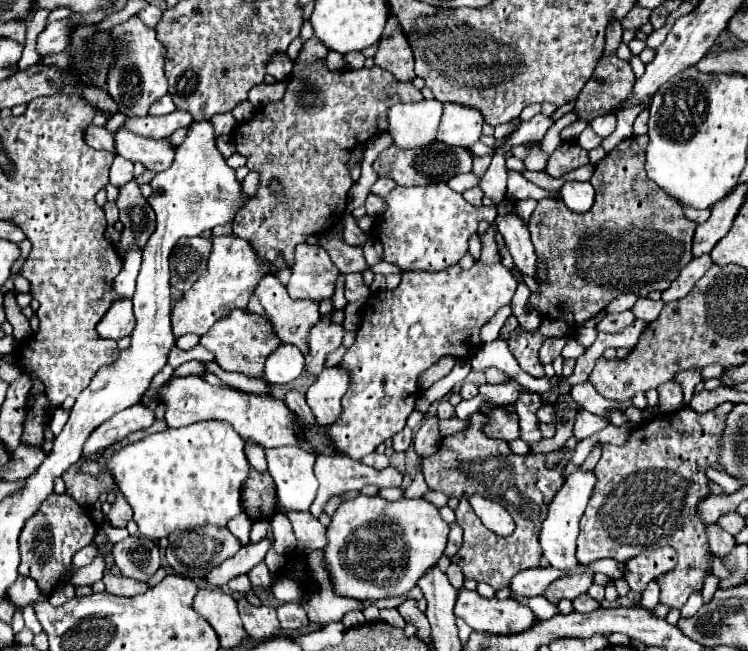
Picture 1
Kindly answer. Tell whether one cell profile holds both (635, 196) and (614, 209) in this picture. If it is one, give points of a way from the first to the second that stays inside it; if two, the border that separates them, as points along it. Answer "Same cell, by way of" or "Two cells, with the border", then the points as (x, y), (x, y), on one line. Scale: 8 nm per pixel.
Same cell, by way of (617, 215)

